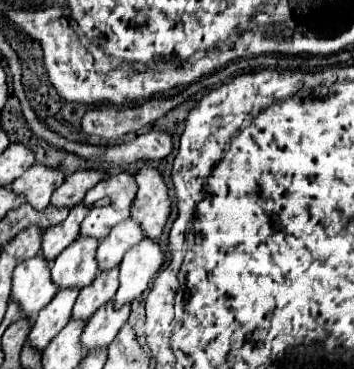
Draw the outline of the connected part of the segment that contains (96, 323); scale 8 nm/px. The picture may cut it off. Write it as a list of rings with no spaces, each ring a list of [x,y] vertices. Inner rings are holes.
[[[113,299],[101,305],[95,315],[87,321],[87,327],[81,335],[81,343],[85,349],[95,347],[109,347],[109,343],[115,339],[119,329],[125,325],[129,317],[129,303],[121,309],[113,307]]]

